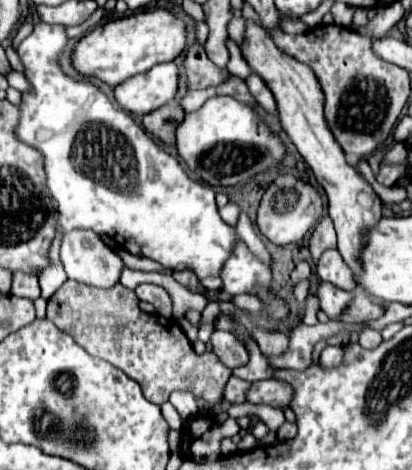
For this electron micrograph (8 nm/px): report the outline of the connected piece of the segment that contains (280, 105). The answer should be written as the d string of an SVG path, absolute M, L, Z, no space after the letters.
M251 19L245 21L245 33L243 33L243 41L239 49L241 49L243 59L249 63L249 67L271 89L277 101L277 111L279 111L279 119L285 133L289 135L289 139L293 141L293 145L297 147L305 163L311 167L317 183L325 189L327 201L329 201L327 211L337 229L337 241L339 241L337 247L345 263L351 267L351 271L357 273L361 269L357 263L357 251L363 243L363 233L365 233L363 229L371 227L373 223L377 223L377 219L381 219L381 199L377 197L373 187L363 179L363 175L357 171L357 167L347 163L343 149L335 141L323 113L325 95L319 85L319 79L315 77L309 65L277 49L271 35L259 23Z

